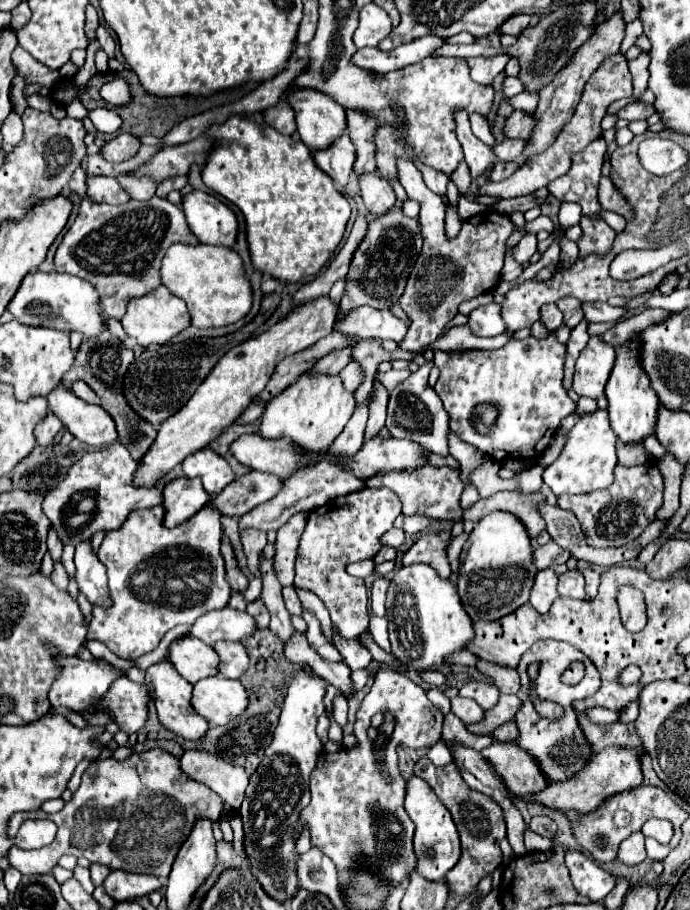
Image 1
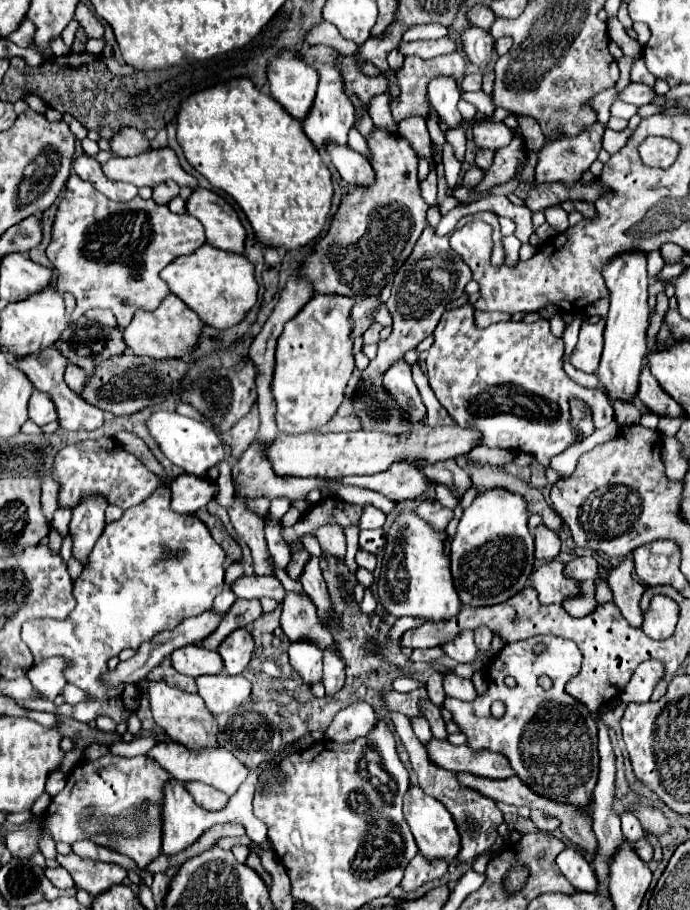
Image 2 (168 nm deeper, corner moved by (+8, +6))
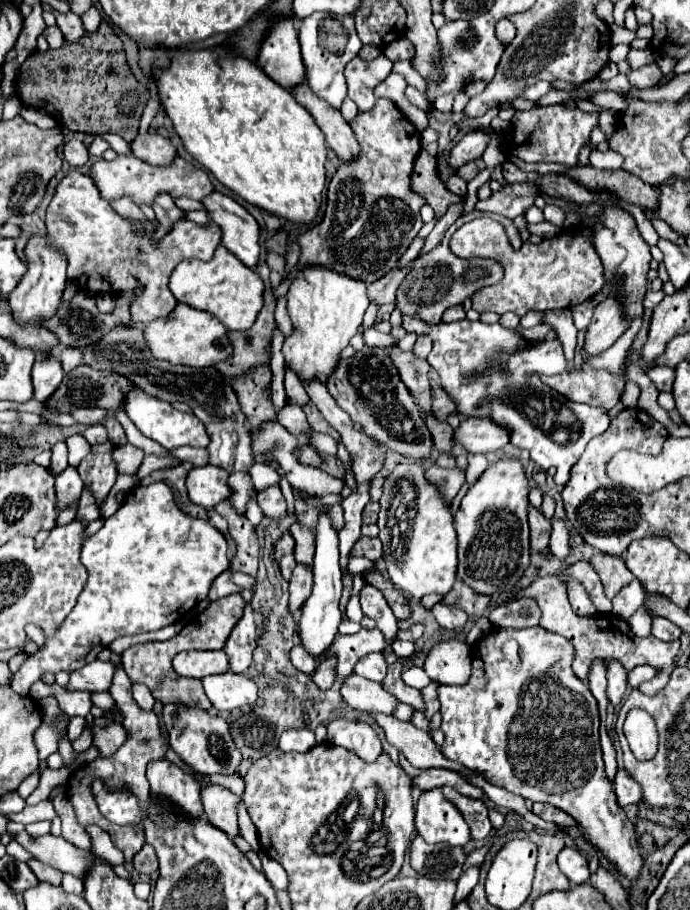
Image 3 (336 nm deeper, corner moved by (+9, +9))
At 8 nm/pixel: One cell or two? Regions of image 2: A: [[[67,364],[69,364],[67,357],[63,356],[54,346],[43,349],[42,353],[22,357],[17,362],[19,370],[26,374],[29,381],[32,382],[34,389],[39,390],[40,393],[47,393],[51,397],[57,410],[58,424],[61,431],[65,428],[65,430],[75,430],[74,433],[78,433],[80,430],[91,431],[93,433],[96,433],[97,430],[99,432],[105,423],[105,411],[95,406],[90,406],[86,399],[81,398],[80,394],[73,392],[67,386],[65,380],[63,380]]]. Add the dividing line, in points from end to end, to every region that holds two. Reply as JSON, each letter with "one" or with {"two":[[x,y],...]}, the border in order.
{"A":"one"}

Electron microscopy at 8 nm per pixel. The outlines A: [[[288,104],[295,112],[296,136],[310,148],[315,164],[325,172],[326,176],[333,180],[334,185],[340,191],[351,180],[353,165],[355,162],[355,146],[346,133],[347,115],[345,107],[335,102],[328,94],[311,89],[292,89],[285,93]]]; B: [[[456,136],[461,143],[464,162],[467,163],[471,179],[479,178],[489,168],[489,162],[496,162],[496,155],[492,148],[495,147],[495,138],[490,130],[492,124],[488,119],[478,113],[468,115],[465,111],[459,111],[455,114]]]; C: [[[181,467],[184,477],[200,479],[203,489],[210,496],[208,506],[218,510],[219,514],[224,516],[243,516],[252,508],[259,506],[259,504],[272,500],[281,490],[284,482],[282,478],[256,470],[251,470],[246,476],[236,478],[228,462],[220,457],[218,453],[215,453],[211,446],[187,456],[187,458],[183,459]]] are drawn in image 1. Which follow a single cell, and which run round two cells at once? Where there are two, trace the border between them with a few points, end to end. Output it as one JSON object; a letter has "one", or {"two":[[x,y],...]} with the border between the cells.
{"A":{"two":[[345,133],[329,147],[312,151]]},"B":{"two":[[469,115],[468,120],[472,133],[491,148]]},"C":{"two":[[236,479],[233,479],[216,495],[210,497]]}}

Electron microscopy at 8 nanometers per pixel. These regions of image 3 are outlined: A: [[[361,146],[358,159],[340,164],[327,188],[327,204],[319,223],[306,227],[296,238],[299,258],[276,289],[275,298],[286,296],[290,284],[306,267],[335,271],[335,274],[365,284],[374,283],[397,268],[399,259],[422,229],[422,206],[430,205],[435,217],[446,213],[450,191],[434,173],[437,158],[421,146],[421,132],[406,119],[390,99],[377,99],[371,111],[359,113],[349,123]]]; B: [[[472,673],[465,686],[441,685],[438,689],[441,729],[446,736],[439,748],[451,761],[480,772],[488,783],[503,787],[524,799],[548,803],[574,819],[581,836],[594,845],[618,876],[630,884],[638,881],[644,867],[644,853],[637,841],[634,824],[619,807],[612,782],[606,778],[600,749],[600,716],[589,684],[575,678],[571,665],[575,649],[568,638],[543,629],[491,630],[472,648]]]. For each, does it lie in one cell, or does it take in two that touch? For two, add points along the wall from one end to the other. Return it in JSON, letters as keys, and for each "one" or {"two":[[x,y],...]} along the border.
{"A":{"two":[[422,147],[412,163],[410,184],[426,203]]},"B":"one"}

